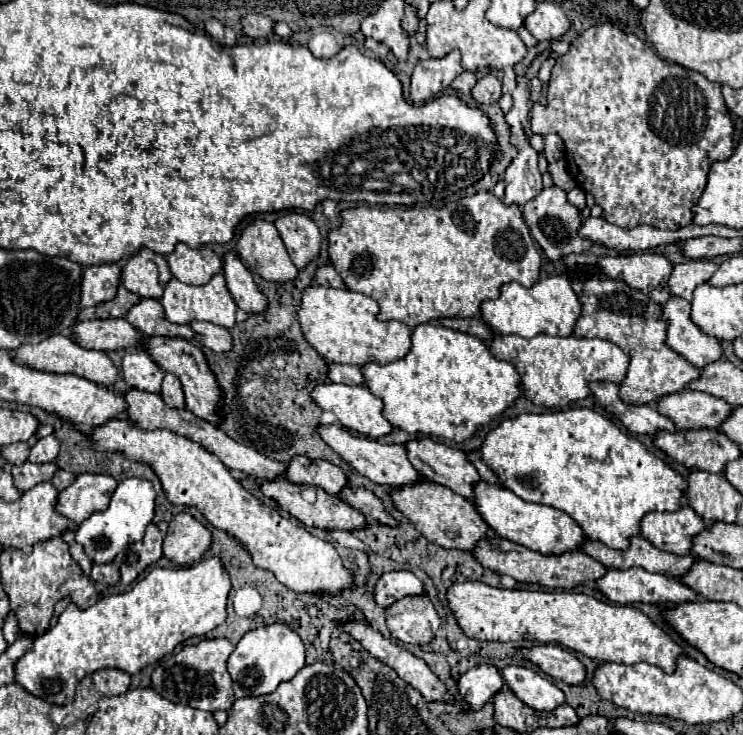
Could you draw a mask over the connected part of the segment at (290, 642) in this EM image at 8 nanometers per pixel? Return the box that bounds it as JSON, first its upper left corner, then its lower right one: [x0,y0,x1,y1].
[228,623,304,699]

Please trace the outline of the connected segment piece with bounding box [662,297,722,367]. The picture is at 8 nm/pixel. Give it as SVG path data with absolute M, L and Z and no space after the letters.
M672 297L662 307L662 319L668 323L666 345L696 367L718 361L722 357L720 341L700 333L700 329L688 321L688 313L690 303L680 297Z

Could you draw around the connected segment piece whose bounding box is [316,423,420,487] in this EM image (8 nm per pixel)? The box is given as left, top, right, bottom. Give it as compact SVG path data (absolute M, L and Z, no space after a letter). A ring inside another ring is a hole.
M332 423L332 425L318 425L316 427L318 435L322 437L322 441L334 449L334 453L340 455L342 461L346 461L350 467L354 467L360 475L372 479L374 483L380 485L388 485L388 487L398 487L398 485L408 485L412 481L420 481L420 475L416 473L416 469L412 469L412 463L406 457L406 449L402 445L382 445L376 439L370 437L362 437L362 435L352 435L346 427L342 427L340 423Z

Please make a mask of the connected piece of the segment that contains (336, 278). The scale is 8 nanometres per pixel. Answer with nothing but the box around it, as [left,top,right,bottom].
[314,265,346,289]

